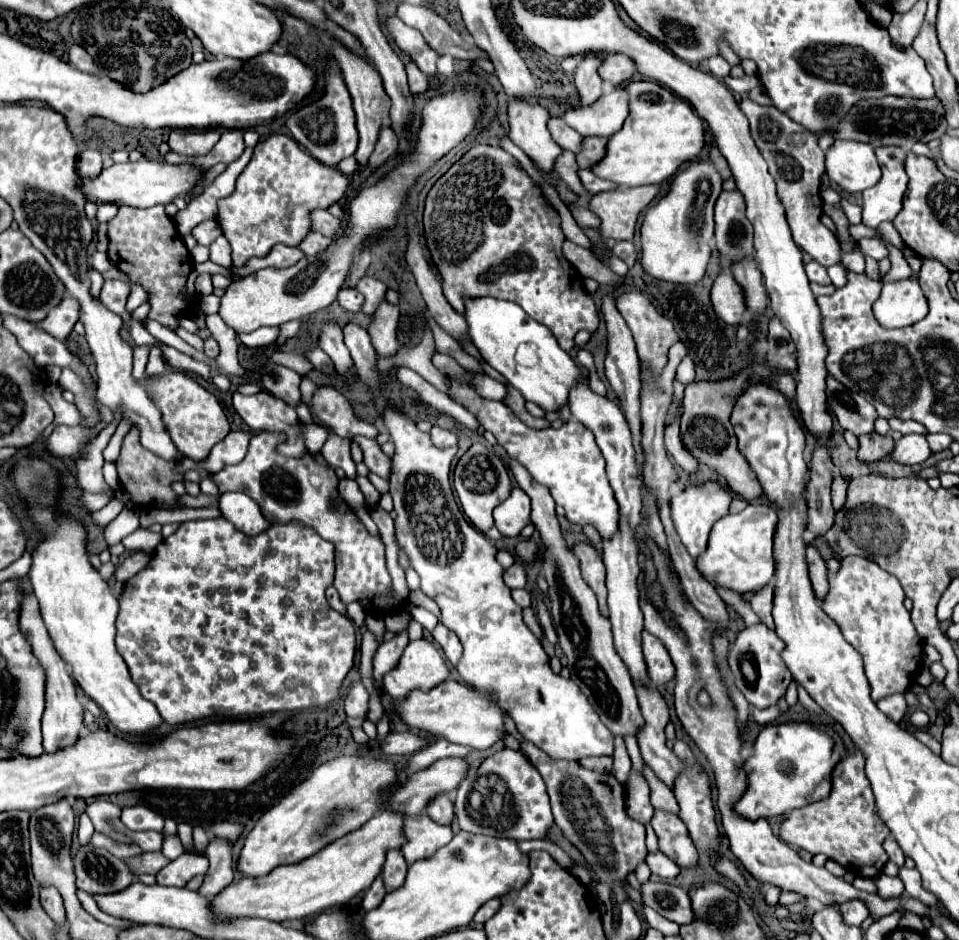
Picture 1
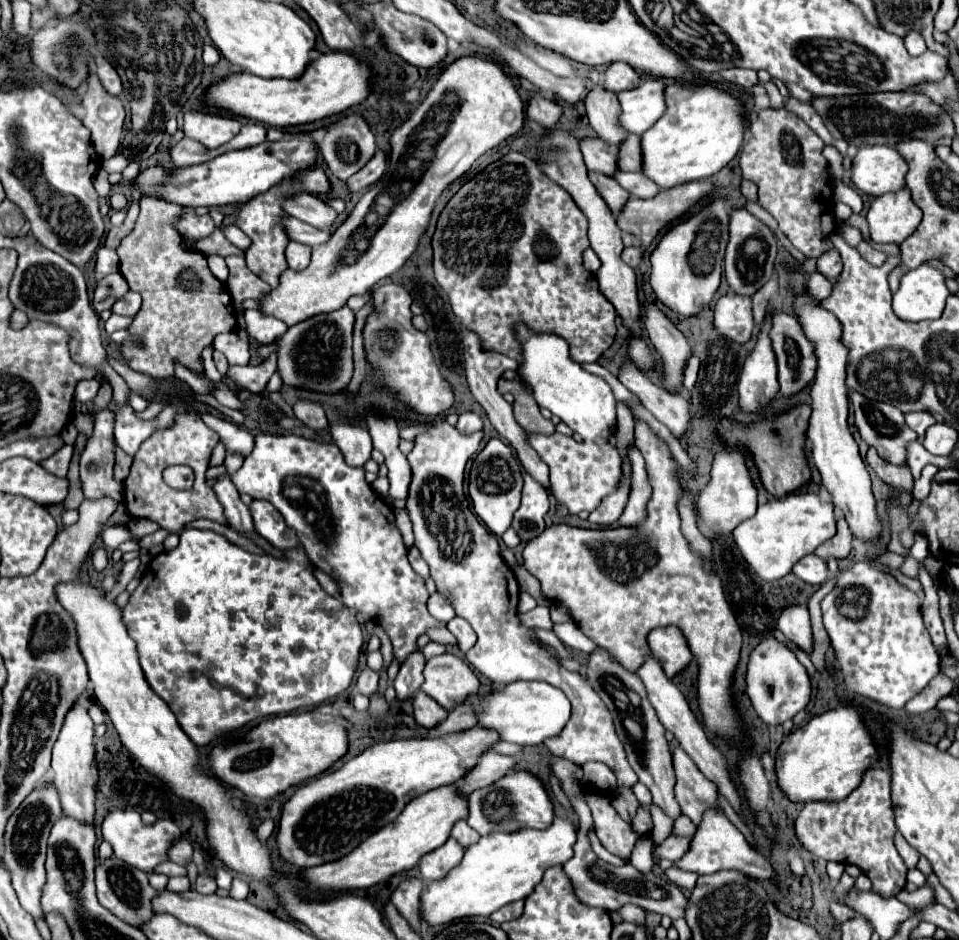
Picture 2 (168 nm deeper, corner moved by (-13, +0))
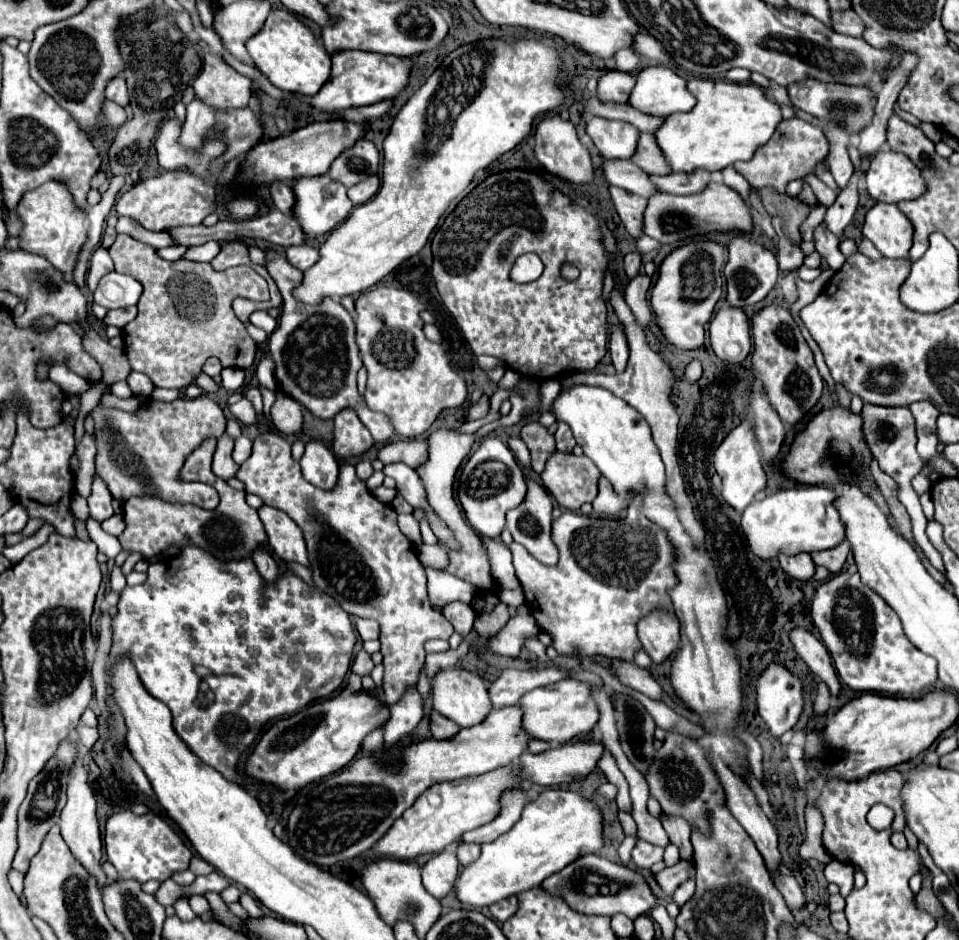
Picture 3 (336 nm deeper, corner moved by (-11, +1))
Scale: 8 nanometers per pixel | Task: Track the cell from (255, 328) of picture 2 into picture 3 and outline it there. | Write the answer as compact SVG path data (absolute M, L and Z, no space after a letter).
M263 310L251 314L251 324L257 328L263 328L267 334L271 334L277 328L277 320L269 312L263 312Z

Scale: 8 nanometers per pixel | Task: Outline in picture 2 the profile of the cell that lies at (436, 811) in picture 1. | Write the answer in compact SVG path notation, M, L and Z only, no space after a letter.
M463 819L457 821L457 825L453 825L453 829L451 829L451 837L455 837L463 847L469 847L469 845L473 845L473 843L479 839L477 831L471 829Z

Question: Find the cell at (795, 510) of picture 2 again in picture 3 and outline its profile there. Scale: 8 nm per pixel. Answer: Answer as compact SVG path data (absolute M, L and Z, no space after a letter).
M795 486L789 490L781 490L761 502L753 502L745 512L743 512L743 532L749 540L749 546L753 550L755 556L769 560L779 556L781 552L785 554L799 554L799 552L815 552L815 550L829 550L837 544L841 544L845 540L845 524L839 518L839 512L835 508L835 500L837 500L837 492L833 488L825 488L825 486Z

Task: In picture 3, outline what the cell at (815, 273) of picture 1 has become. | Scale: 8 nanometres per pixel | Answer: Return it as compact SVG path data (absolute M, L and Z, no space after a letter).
M825 222L815 226L815 250L825 258L825 262L831 266L831 270L839 270L845 262L845 256L839 250L839 238L833 236L827 228Z

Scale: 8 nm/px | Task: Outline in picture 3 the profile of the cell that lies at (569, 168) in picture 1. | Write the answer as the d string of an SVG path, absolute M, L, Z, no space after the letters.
M611 186L611 198L627 232L633 238L643 236L643 212L647 208L647 200L615 186Z

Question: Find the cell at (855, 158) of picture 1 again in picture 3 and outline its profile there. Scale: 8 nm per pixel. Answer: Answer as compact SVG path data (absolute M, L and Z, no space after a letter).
M879 150L871 158L871 168L865 176L867 190L877 202L897 204L901 200L915 200L927 192L919 168L899 152Z

